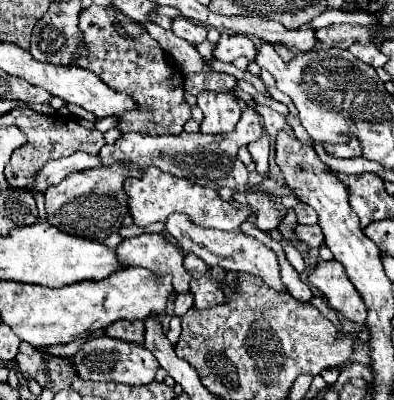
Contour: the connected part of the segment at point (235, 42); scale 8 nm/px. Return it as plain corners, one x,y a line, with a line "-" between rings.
222,33
220,41
214,45
212,55
214,55
214,59
228,61
228,63
236,61
242,55
246,55
250,61
254,61
254,57
256,57
256,45
248,37
244,37
244,35

